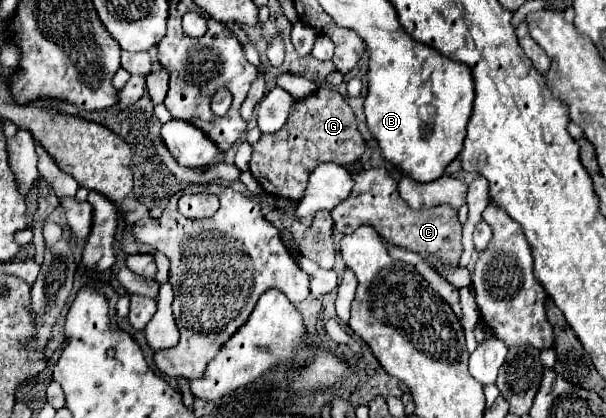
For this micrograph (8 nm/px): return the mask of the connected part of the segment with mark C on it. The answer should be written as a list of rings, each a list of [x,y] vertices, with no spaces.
[[[371,168],[353,176],[353,190],[347,200],[343,200],[335,210],[331,210],[331,218],[335,228],[341,234],[351,234],[359,226],[373,226],[389,244],[401,246],[405,250],[417,252],[419,256],[439,256],[441,262],[457,264],[461,258],[461,222],[457,220],[457,210],[451,206],[437,206],[431,210],[415,212],[397,192],[397,182],[389,176],[385,168]]]

